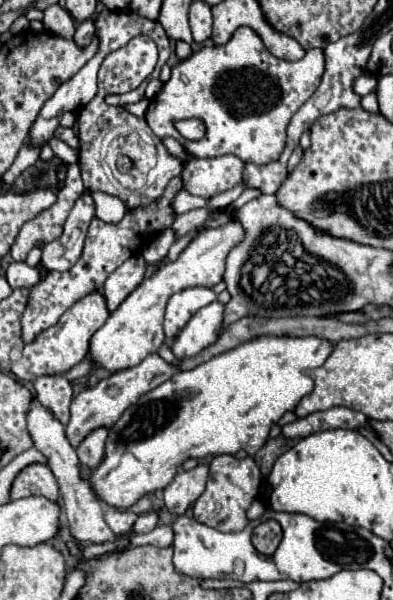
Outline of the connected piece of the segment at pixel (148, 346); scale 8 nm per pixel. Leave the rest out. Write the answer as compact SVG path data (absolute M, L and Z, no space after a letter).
M231 219L223 227L199 233L189 243L189 247L179 255L177 261L165 263L151 277L143 279L143 283L109 315L107 323L93 333L89 341L91 361L109 373L115 373L115 371L135 367L147 355L157 353L157 349L165 341L163 313L165 313L167 299L175 291L183 291L187 287L213 287L215 283L223 281L223 267L225 267L227 251L235 247L239 239L243 239L243 227L239 227L239 223Z

